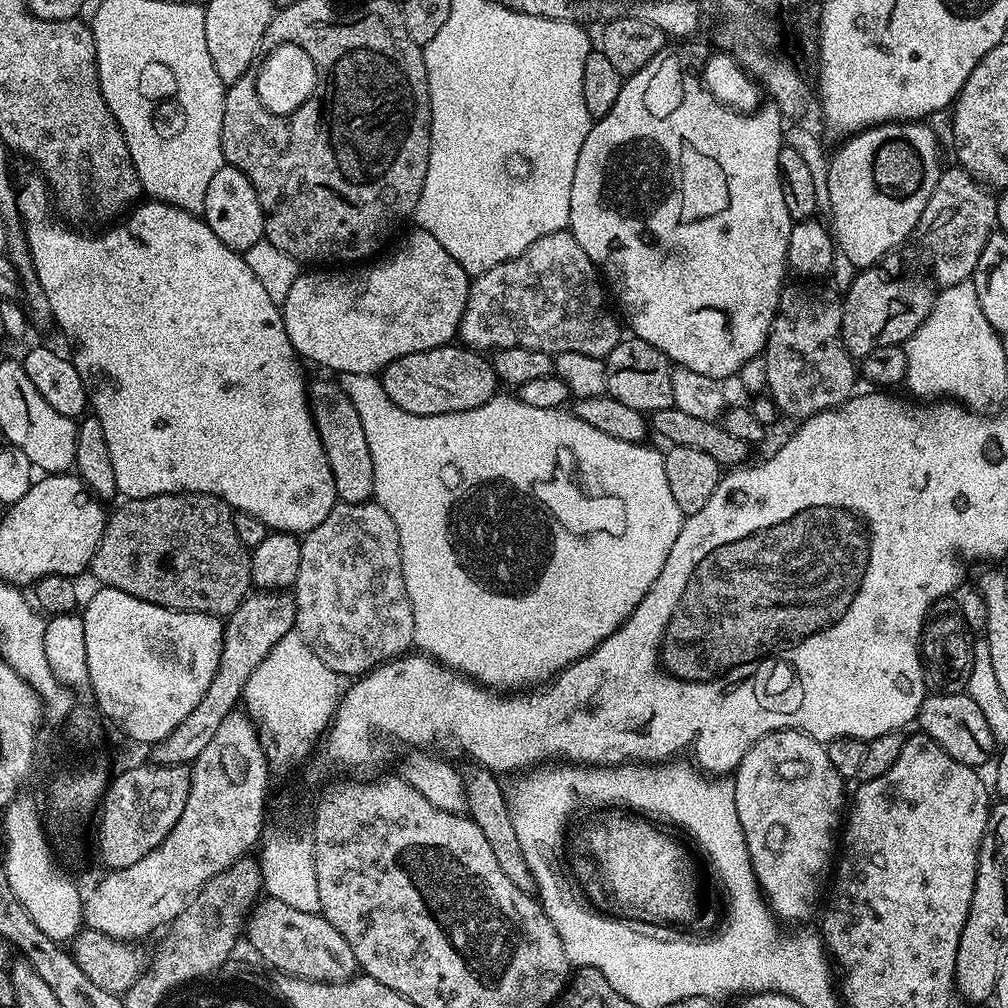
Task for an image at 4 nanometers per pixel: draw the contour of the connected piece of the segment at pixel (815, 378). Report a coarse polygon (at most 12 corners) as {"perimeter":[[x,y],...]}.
{"perimeter":[[785,283],[767,395],[803,422],[849,400],[841,293]]}

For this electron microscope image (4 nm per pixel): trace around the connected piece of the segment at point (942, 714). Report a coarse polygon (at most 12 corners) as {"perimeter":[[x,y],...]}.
{"perimeter":[[964,692],[925,695],[919,731],[977,770],[997,743]]}

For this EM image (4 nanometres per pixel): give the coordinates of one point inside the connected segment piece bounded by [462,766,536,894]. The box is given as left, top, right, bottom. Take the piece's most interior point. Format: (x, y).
(486, 804)

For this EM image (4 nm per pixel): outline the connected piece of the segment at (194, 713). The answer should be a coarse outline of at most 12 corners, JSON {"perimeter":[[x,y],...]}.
{"perimeter":[[256,590],[224,624],[202,702],[159,763],[191,765],[239,703],[250,674],[296,626],[288,590]]}

